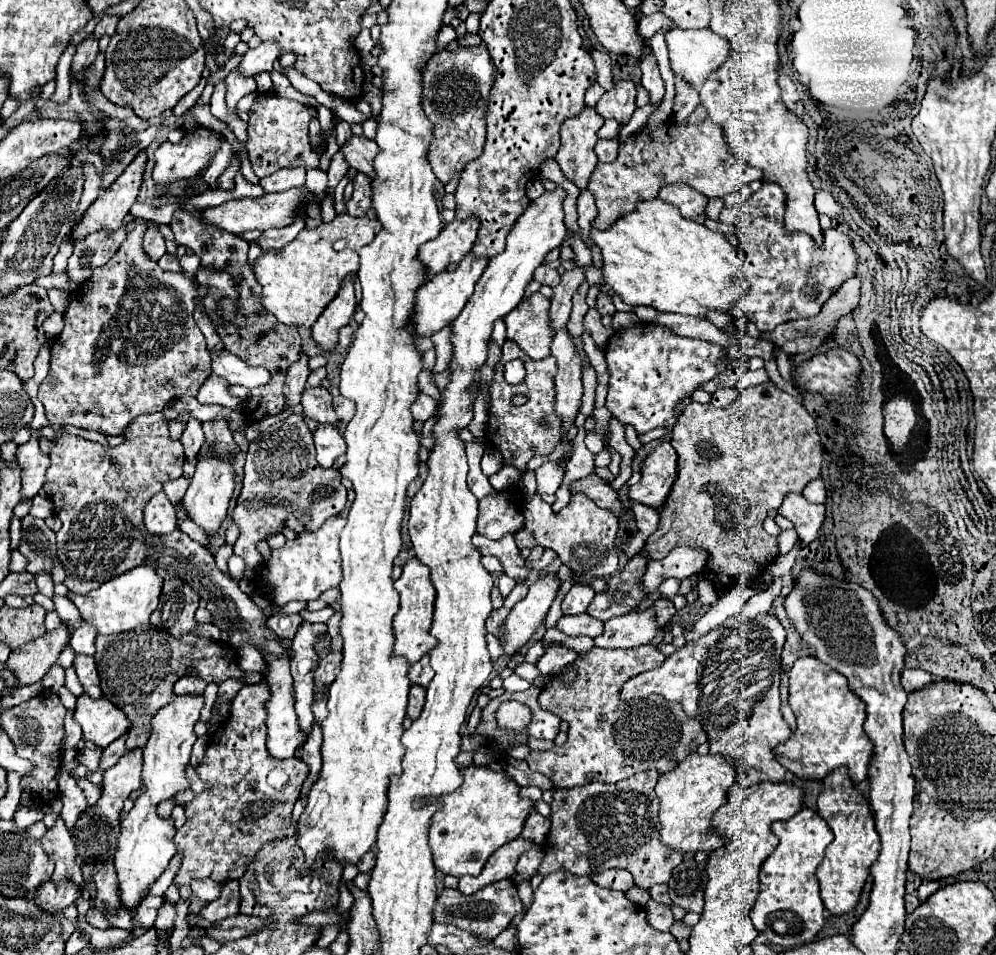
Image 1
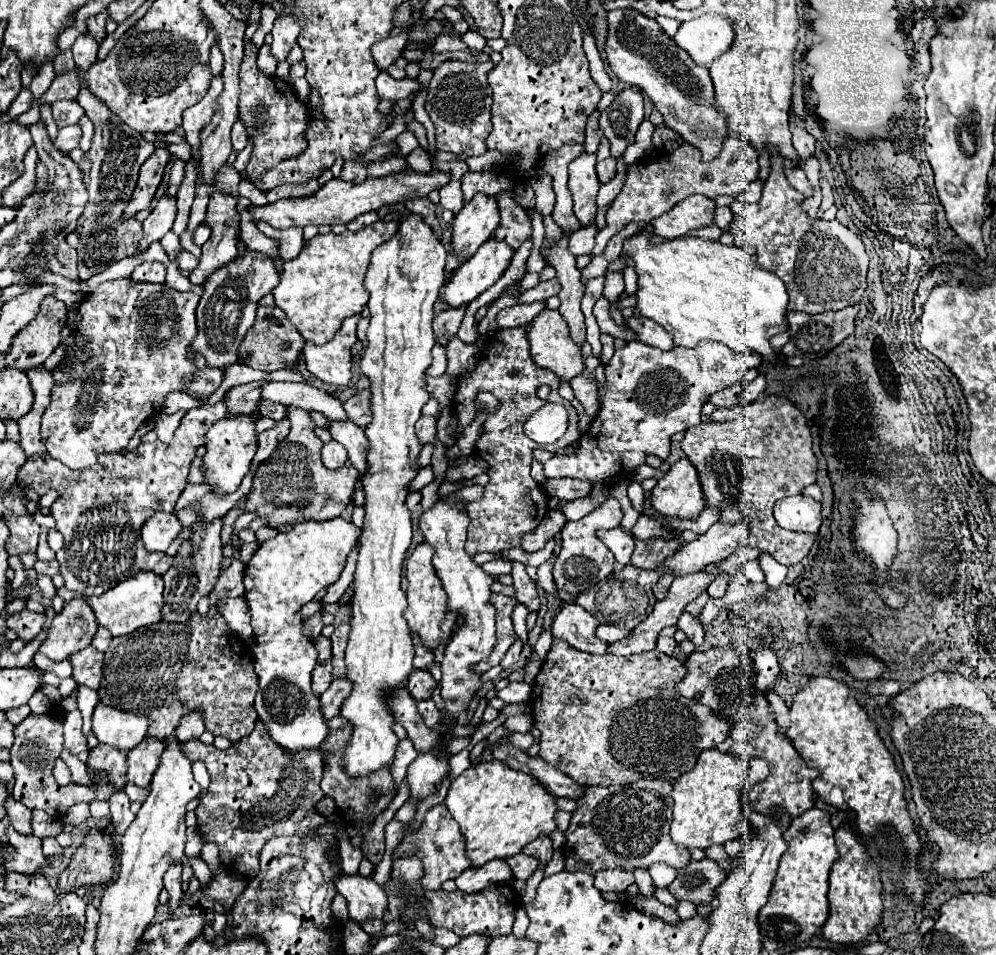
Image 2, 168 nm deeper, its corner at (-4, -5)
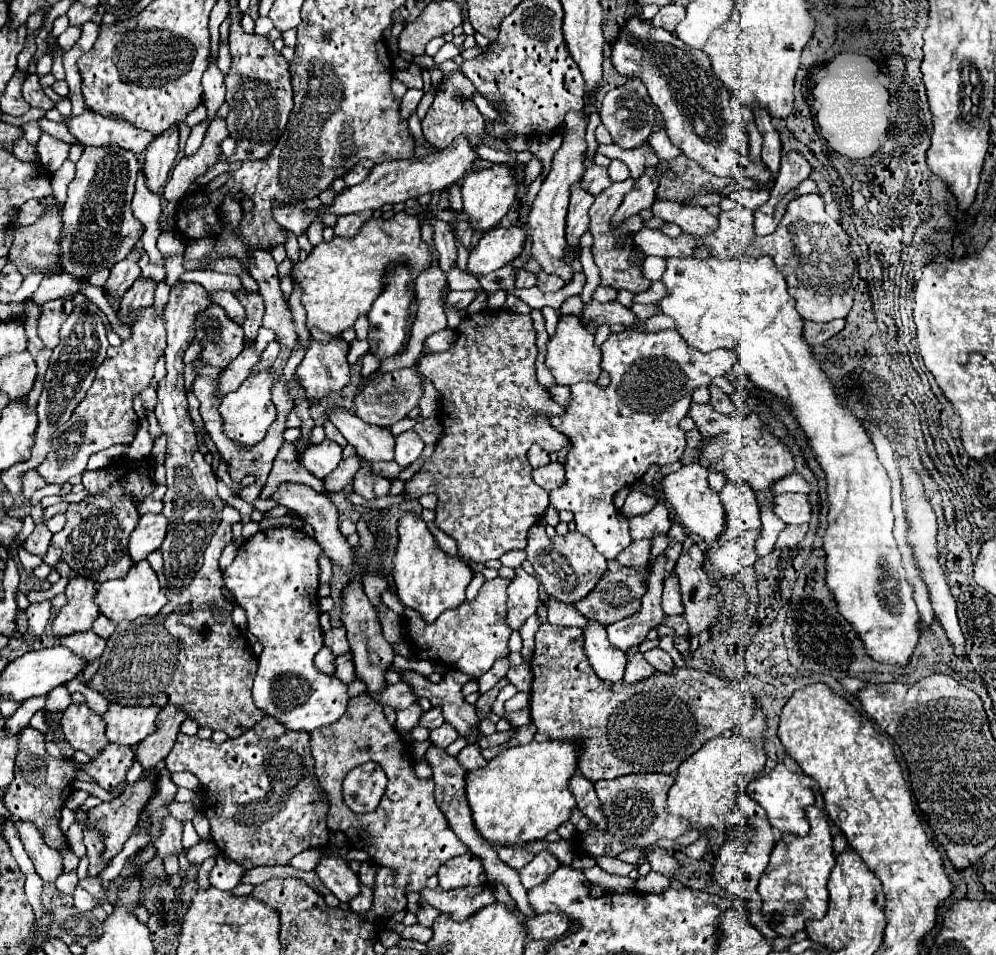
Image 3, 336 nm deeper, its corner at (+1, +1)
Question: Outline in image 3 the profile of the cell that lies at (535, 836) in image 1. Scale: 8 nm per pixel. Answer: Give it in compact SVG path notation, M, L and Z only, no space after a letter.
M543 851L543 853L535 855L533 861L529 861L529 863L519 871L519 877L521 877L523 887L529 891L529 889L541 885L541 883L545 881L545 877L549 877L557 867L559 867L559 861L557 861L551 853Z

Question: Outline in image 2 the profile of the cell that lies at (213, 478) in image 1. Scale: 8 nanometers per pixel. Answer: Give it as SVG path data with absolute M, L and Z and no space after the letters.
M234 415L234 417L224 417L216 421L208 433L206 433L206 455L202 457L202 473L204 473L204 483L212 487L214 497L226 497L234 493L248 467L250 461L256 453L256 431L254 431L254 417L252 415Z

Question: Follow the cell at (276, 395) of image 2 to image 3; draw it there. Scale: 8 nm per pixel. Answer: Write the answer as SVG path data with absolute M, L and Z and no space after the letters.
M343 407L329 409L331 423L343 433L343 437L357 449L363 459L369 463L377 461L393 461L395 437L385 427L369 425L363 419L351 415Z

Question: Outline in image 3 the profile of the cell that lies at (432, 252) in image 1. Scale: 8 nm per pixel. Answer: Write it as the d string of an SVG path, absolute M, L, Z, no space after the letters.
M493 163L489 169L473 171L465 177L461 193L463 193L463 211L471 217L471 227L475 231L489 231L493 225L497 225L513 207L517 197L519 181L513 173L513 169L507 163Z

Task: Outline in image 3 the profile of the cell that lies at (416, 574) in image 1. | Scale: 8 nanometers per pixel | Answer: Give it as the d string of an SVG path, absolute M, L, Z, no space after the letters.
M401 515L397 523L397 535L399 543L395 547L391 569L397 595L407 607L419 611L427 623L433 623L445 609L459 607L465 601L465 589L473 579L473 571L461 557L451 557L437 545L421 515Z

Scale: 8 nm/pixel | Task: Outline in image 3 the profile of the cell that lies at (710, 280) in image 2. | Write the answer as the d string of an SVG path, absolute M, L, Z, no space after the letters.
M733 257L731 261L707 259L667 259L667 271L663 283L669 295L659 301L661 313L671 315L677 323L679 335L695 349L709 353L713 349L731 349L737 353L739 361L731 369L735 377L749 379L755 387L771 393L777 399L785 399L793 419L807 437L809 447L815 453L827 481L827 529L823 535L825 551L825 585L837 601L837 611L843 615L853 631L863 641L865 653L887 665L909 665L911 655L919 643L919 611L913 601L913 585L905 579L905 569L901 563L901 551L893 539L893 511L891 511L891 479L885 467L877 459L875 445L867 431L863 429L859 417L855 417L835 395L831 379L821 369L819 357L813 353L811 345L803 339L803 319L795 309L795 299L787 293L787 281L783 273L775 267L771 257Z

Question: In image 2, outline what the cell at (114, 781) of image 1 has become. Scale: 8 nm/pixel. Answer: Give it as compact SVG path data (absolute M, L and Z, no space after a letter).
M146 739L142 745L128 751L128 771L126 779L128 783L136 783L138 787L148 787L150 779L160 763L160 755L164 751L166 743L158 739Z

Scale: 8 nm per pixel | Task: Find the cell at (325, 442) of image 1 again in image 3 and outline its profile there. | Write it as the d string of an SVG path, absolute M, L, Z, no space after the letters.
M325 439L319 445L311 445L303 455L301 455L301 465L317 479L325 479L331 471L337 469L341 463L341 447L329 439Z

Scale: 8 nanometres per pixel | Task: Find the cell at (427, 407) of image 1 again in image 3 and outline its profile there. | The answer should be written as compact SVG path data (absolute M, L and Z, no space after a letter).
M411 429L401 433L397 439L397 447L395 447L395 461L399 467L407 467L411 465L423 451L425 443L421 441L421 437Z

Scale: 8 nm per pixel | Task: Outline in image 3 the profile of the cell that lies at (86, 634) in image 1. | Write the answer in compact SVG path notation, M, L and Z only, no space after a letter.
M99 615L99 619L93 623L93 631L103 637L103 639L109 639L115 631L115 623L111 619L107 619L105 615Z

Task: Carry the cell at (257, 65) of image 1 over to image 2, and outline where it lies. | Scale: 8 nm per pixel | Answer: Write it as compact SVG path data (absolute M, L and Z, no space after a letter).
M278 17L272 29L272 43L270 43L270 53L272 57L280 63L286 61L290 49L296 45L300 27L296 25L296 21L292 17Z

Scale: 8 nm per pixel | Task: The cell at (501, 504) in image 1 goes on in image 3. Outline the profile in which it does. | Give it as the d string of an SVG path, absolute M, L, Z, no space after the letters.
M487 309L477 315L465 315L455 331L457 341L447 351L419 359L419 371L433 381L441 395L439 419L443 435L421 471L405 483L403 493L407 499L419 499L425 493L437 495L437 527L457 541L461 557L485 563L499 559L511 549L525 549L529 527L543 517L549 505L549 493L533 483L527 451L531 445L539 445L543 451L559 451L567 445L567 437L549 425L549 417L561 415L565 409L537 381L537 345L531 315Z

